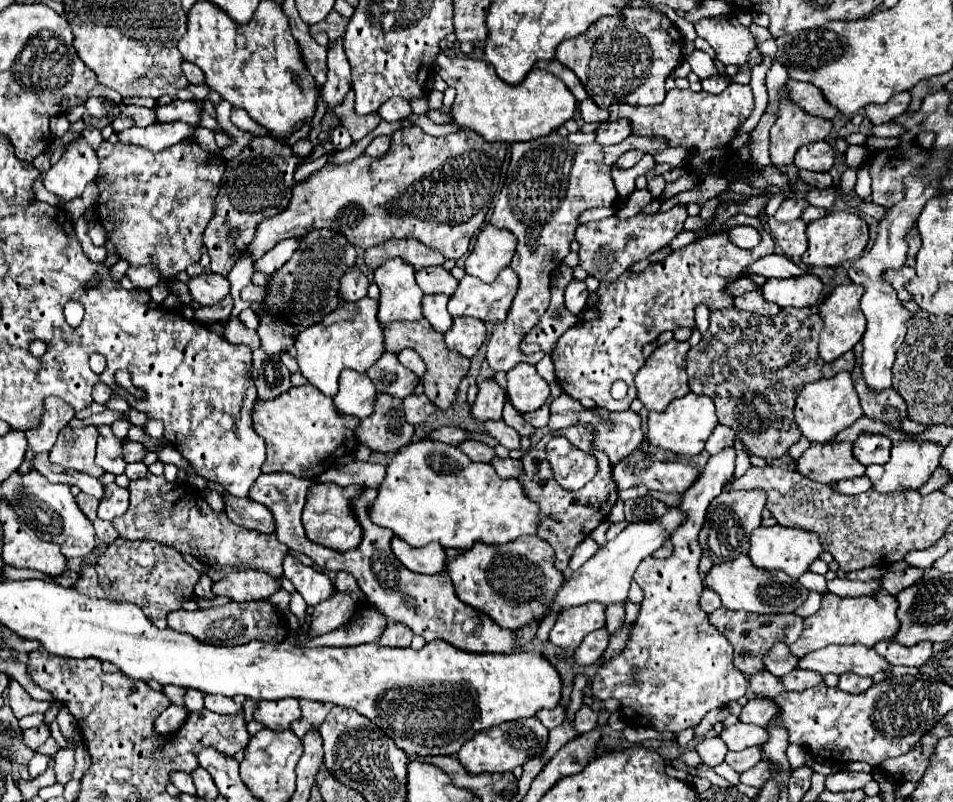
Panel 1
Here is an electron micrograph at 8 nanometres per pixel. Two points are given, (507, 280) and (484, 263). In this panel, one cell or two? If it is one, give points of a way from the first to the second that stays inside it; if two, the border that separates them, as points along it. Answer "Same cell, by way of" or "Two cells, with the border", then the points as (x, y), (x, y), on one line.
Two cells, with the border (466, 273), (469, 276), (480, 278), (483, 282), (493, 283), (496, 280), (496, 277), (502, 272), (502, 269), (505, 269), (507, 266), (510, 266)

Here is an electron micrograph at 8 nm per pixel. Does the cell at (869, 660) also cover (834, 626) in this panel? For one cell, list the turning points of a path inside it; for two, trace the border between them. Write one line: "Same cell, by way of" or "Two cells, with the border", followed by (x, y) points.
Two cells, with the border (798, 659), (809, 652), (814, 652), (830, 645), (862, 644), (867, 648), (874, 648)

